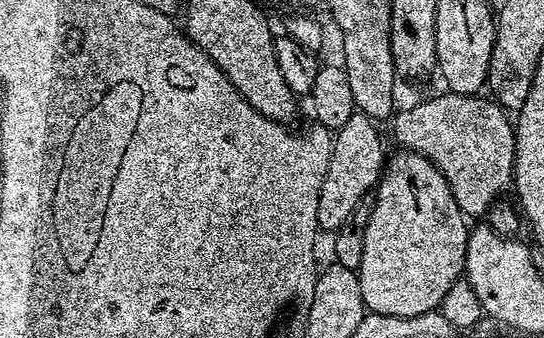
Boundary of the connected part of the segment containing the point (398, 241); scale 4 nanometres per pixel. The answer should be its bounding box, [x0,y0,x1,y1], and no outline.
[357,151,468,317]

